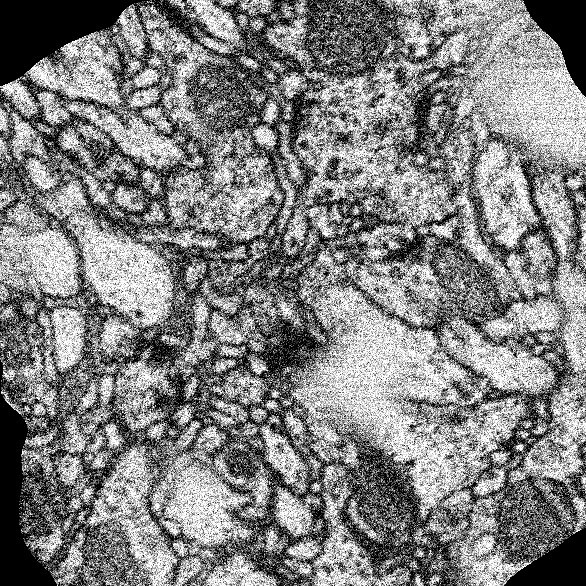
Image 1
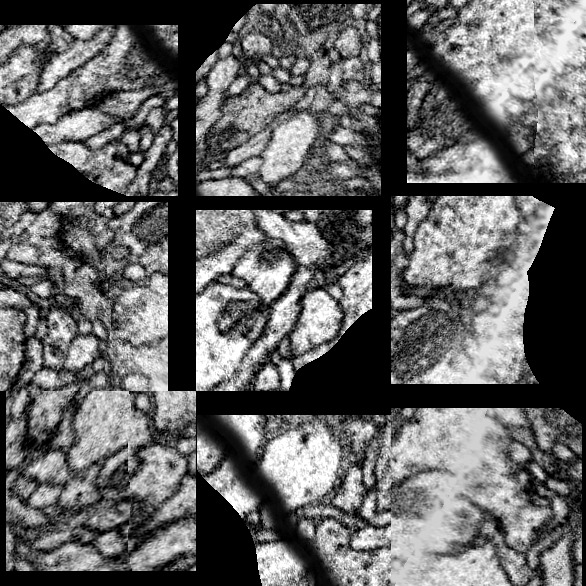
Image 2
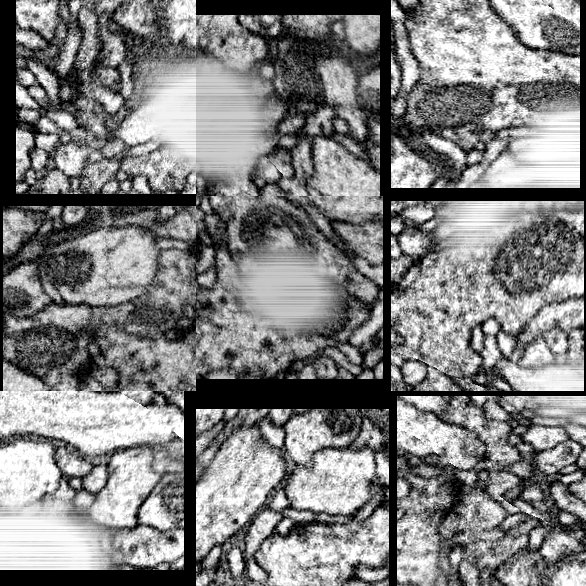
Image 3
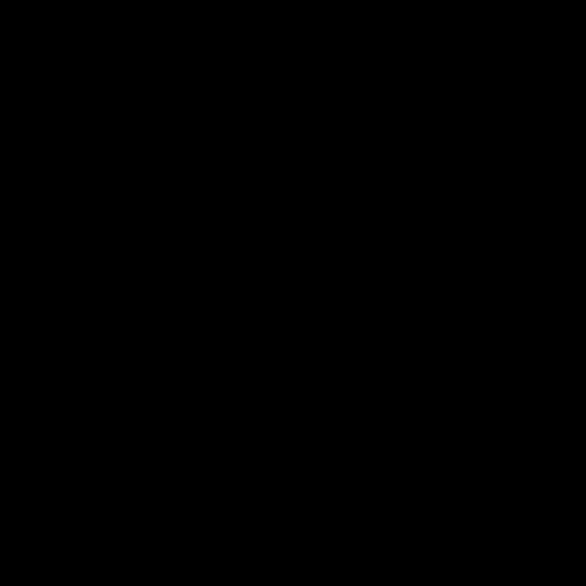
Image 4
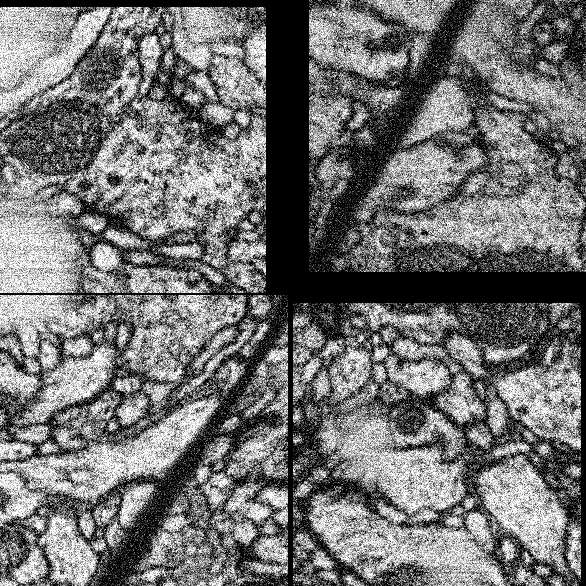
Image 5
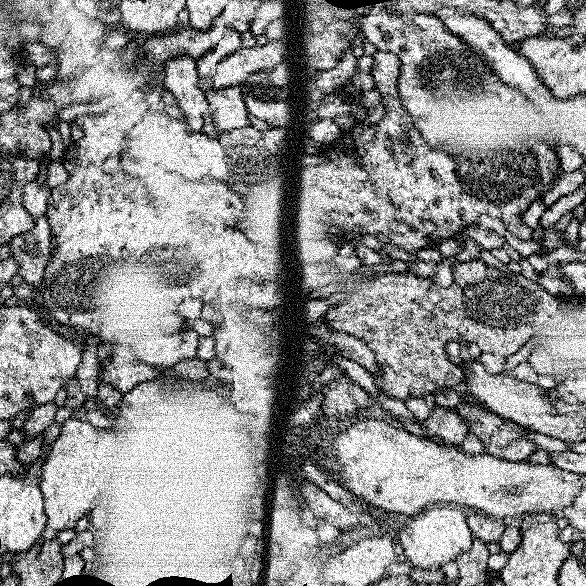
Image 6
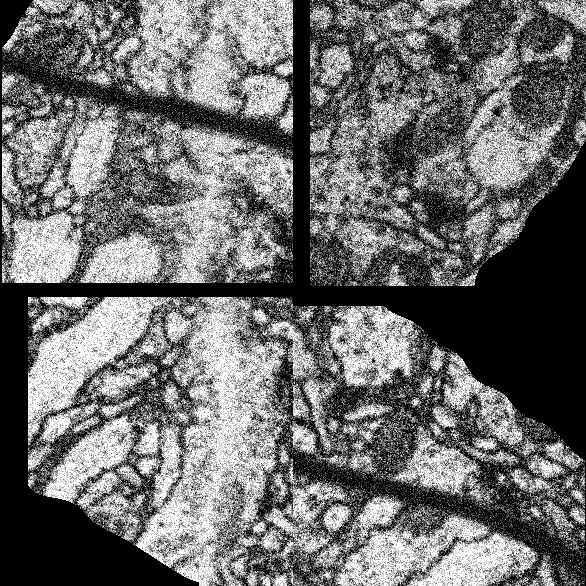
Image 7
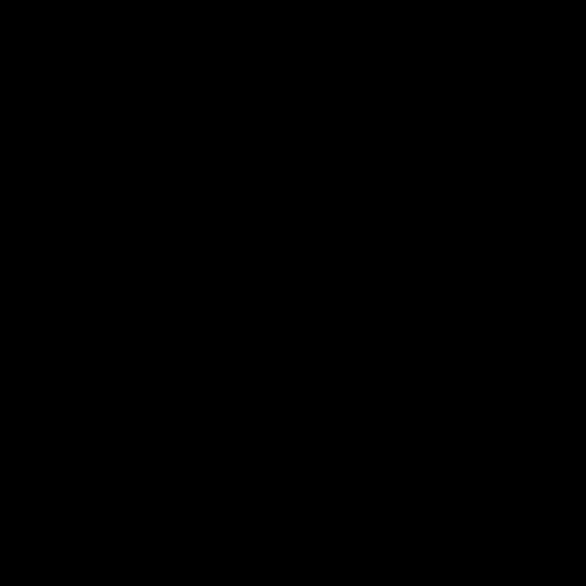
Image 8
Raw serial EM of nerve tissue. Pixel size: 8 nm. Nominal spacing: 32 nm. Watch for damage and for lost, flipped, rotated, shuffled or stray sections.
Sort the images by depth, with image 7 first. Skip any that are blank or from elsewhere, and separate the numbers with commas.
7, 3, 2, 6, 5, 1

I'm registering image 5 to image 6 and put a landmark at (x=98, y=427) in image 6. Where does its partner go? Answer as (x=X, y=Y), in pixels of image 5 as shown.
(x=493, y=461)

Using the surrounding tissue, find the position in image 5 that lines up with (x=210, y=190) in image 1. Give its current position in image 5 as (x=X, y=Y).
(x=161, y=327)

